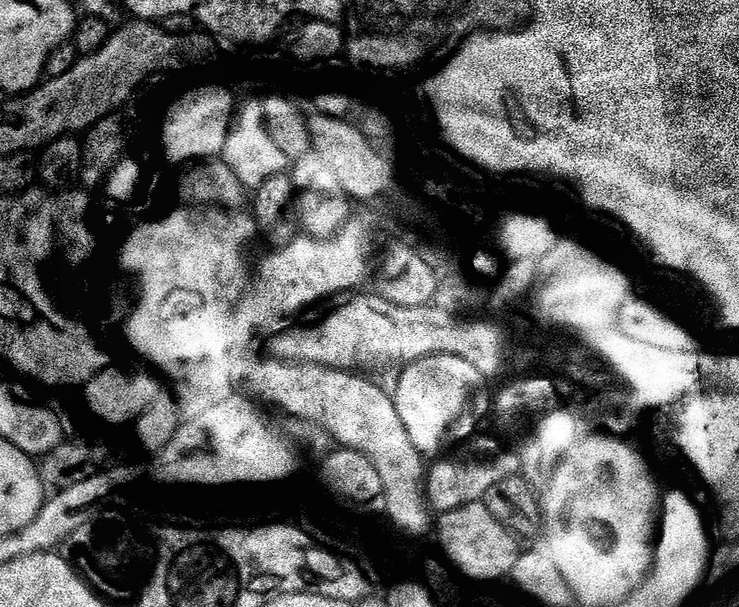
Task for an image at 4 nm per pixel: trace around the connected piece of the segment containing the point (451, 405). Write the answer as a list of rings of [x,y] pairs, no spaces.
[[[448,352],[421,356],[409,361],[392,390],[393,404],[402,419],[410,439],[425,458],[437,457],[444,444],[440,441],[452,418],[470,401],[466,392],[470,390],[470,372],[466,370],[466,359]]]

